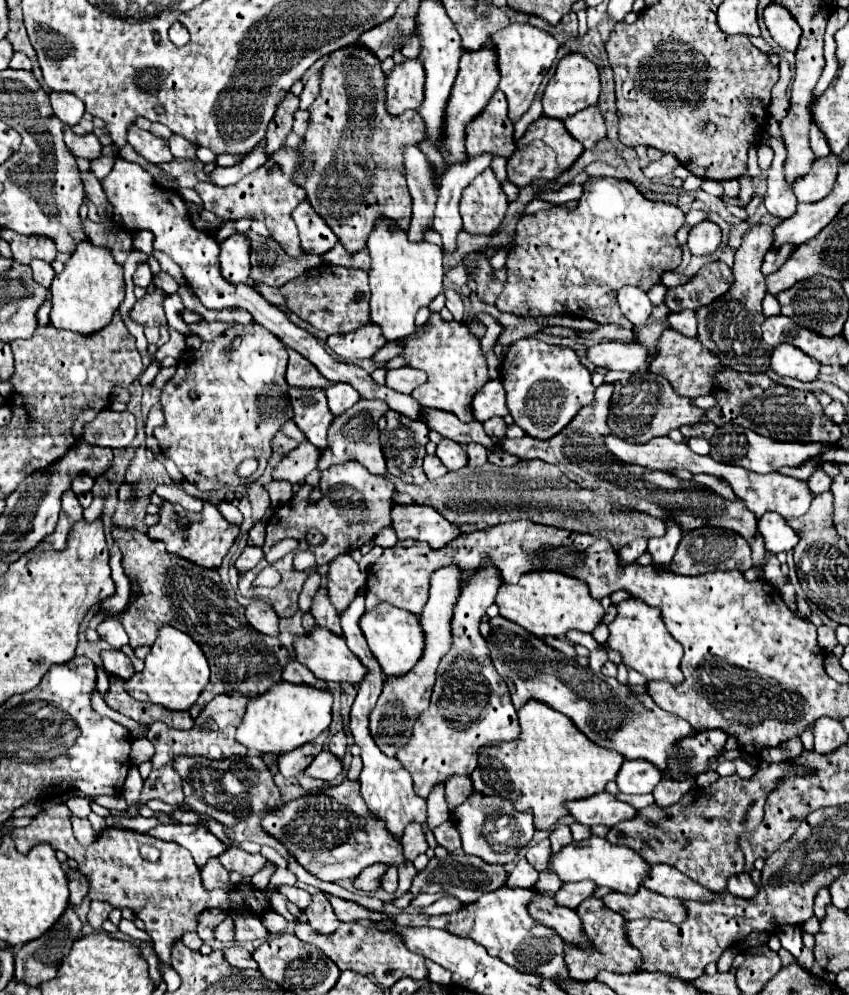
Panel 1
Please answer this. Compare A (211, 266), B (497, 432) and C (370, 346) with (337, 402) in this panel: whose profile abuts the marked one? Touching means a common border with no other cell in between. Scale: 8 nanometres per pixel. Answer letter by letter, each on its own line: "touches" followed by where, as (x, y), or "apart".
A: touches (349, 385)
B: apart
C: apart

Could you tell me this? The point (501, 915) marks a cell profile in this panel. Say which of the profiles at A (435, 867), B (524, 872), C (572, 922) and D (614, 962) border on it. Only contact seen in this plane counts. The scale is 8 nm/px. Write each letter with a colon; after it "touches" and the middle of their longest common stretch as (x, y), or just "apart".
A: touches (482, 895)
B: touches (516, 887)
C: touches (539, 922)
D: touches (564, 961)

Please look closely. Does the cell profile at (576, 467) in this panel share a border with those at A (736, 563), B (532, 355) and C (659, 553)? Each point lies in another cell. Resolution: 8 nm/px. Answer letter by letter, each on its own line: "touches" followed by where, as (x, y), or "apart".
A: touches (721, 527)
B: touches (566, 425)
C: touches (676, 520)

